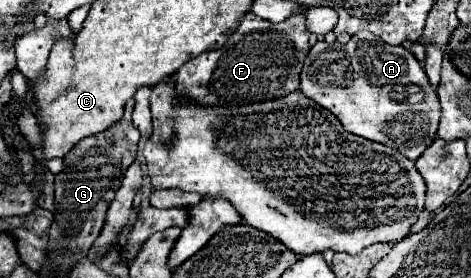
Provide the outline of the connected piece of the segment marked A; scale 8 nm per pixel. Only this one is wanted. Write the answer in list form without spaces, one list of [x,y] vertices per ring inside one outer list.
[[[368,31],[352,35],[346,45],[318,41],[304,59],[300,91],[334,113],[346,131],[388,145],[412,161],[436,139],[440,103],[422,65],[402,45],[388,45]]]

